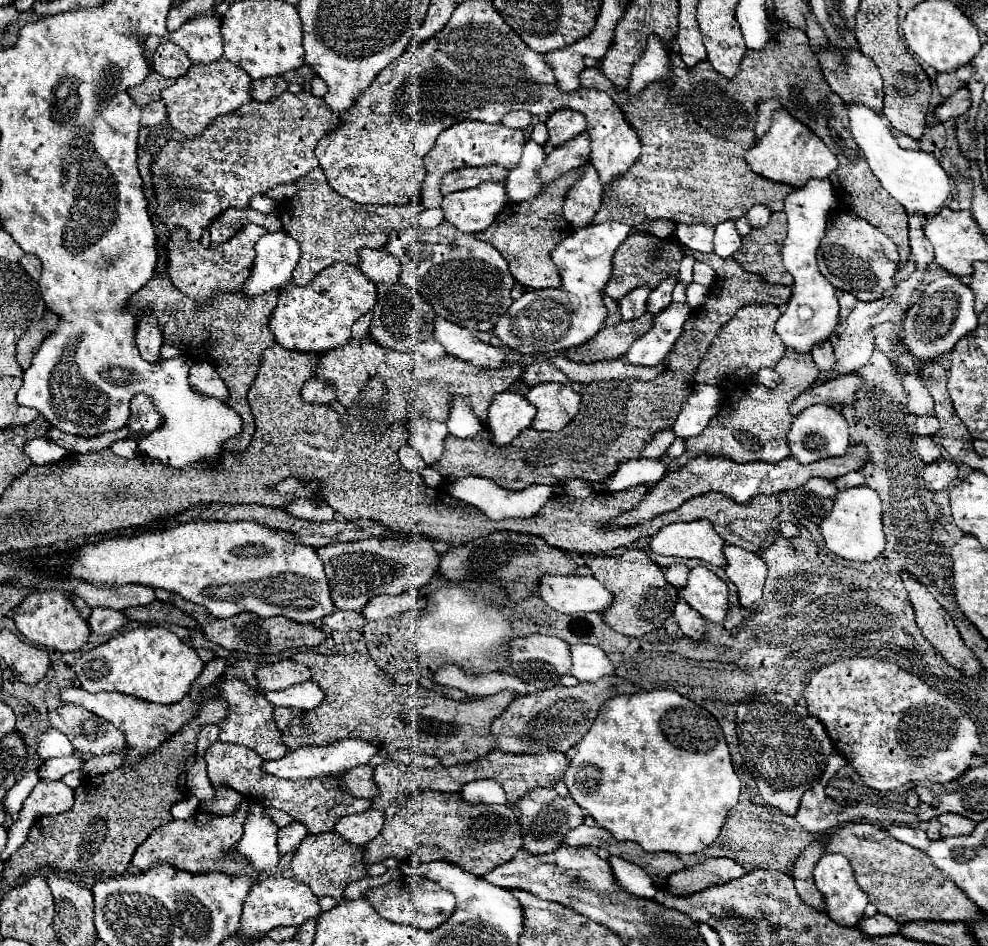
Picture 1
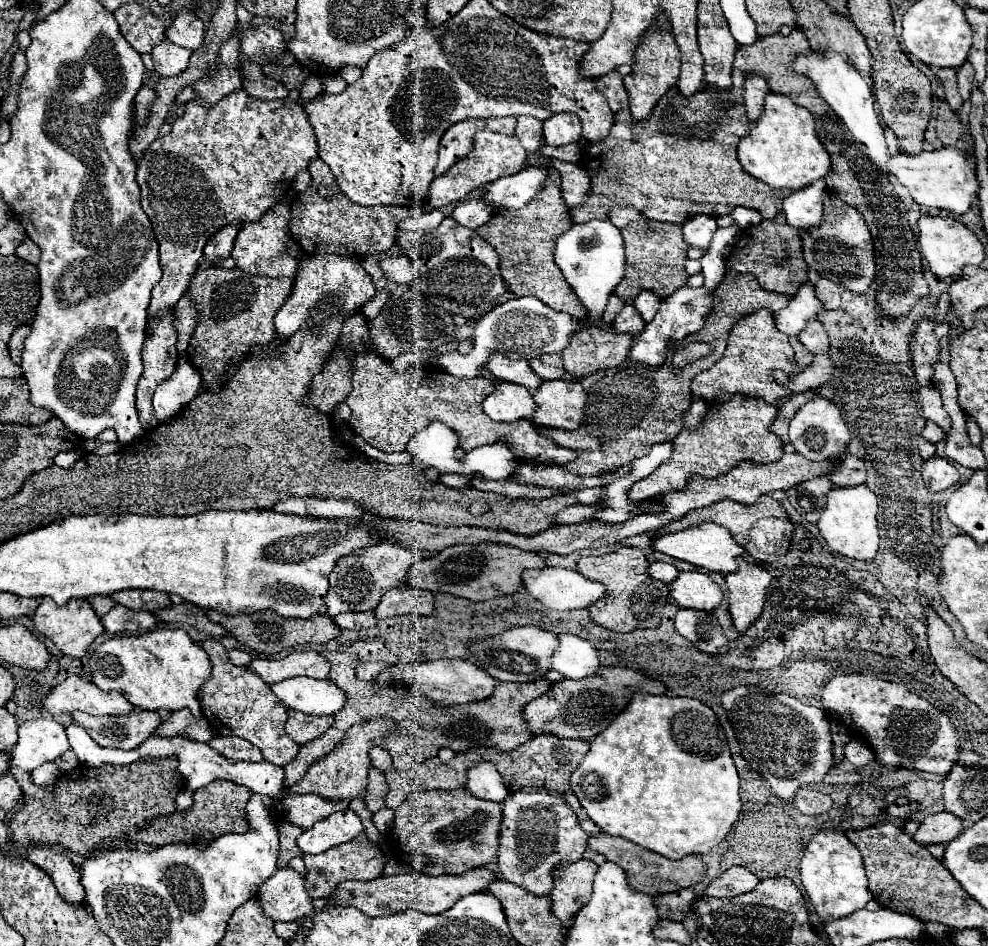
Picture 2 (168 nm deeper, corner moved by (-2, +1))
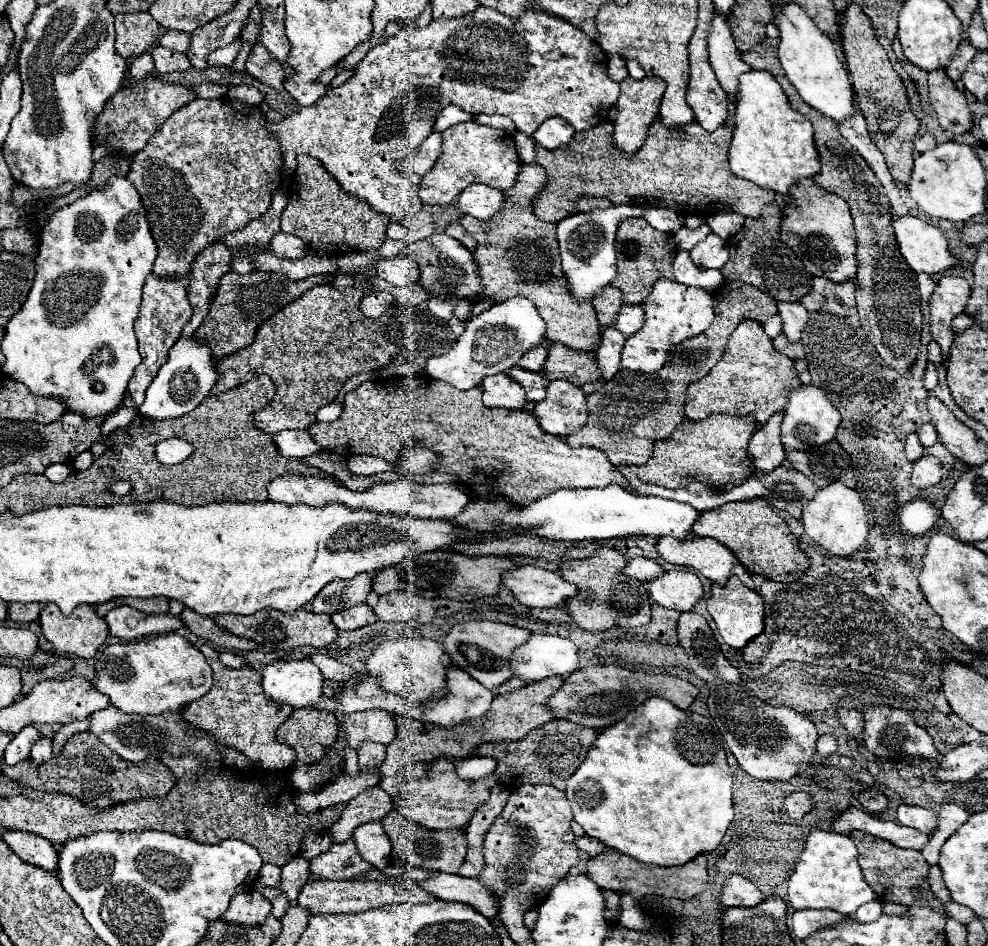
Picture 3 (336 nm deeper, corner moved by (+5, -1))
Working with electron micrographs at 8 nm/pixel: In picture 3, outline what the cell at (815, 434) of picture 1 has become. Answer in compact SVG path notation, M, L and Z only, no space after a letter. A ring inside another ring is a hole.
M801 384L801 388L787 392L787 404L783 410L783 424L781 424L781 442L785 448L807 450L813 446L821 446L835 438L837 426L839 426L839 412L823 390L819 390L817 386Z

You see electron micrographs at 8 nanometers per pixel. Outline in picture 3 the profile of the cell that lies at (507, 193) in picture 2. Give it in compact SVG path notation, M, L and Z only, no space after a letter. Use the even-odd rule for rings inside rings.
M471 184L457 198L457 208L477 220L491 218L503 204L503 192L485 184Z

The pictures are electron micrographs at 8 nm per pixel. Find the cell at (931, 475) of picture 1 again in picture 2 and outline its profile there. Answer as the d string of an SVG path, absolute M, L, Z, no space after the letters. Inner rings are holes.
M940 456L926 460L922 468L924 468L924 482L932 492L946 490L946 488L954 486L960 478L956 466L952 462L948 462L946 458L940 458Z

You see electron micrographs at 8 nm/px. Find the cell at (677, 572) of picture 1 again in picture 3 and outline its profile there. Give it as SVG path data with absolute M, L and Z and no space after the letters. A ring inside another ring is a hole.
M633 558L627 562L627 566L623 568L623 574L625 576L631 576L635 580L651 580L651 578L657 578L661 576L665 570L653 562L653 560L647 560L647 558Z

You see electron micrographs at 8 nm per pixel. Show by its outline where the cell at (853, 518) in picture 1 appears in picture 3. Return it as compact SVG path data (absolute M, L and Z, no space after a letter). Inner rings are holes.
M833 482L827 488L817 490L815 498L803 508L801 522L803 522L807 536L813 542L817 542L819 546L823 546L825 550L837 556L849 556L855 550L859 550L865 544L867 534L869 534L867 512L863 508L859 494L841 482Z

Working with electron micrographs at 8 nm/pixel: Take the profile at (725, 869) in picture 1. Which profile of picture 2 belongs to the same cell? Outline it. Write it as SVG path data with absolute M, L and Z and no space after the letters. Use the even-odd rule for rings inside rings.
M732 866L728 870L724 870L720 876L716 876L706 888L704 888L704 896L716 896L716 898L732 898L744 892L754 890L758 884L758 878L742 868L742 866Z

